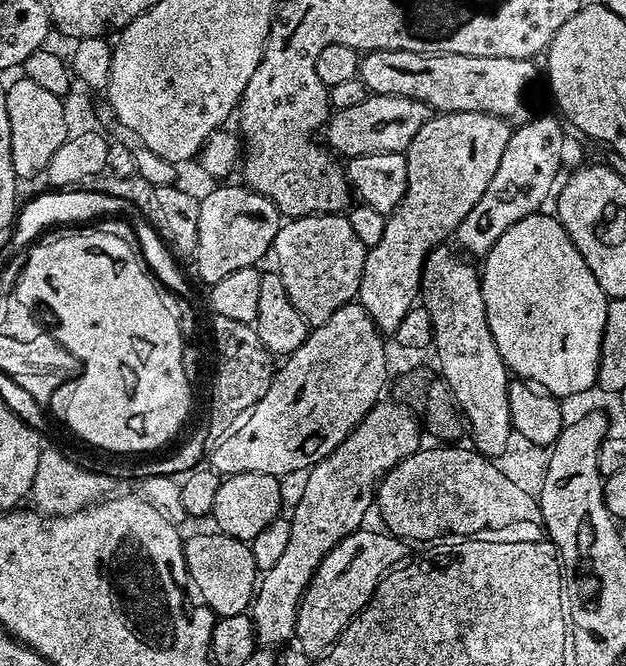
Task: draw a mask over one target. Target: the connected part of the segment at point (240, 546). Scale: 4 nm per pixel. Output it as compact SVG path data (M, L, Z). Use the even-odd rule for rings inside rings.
M215 534L216 536L188 536L184 542L184 567L187 575L192 575L192 584L200 591L205 605L211 608L217 617L233 616L239 612L249 611L254 585L258 580L256 564L252 561L252 549L245 541L235 540L233 536Z

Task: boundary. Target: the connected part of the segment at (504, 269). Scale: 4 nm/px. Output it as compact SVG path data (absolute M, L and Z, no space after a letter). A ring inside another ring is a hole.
M544 215L527 216L514 222L514 226L494 242L482 260L480 285L490 334L494 334L498 354L502 354L502 362L509 373L521 380L532 381L554 397L565 398L597 387L610 299L557 217Z

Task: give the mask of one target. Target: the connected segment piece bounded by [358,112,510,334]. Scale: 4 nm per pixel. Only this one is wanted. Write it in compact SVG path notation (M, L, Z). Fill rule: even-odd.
M449 112L433 115L410 142L406 153L408 185L386 219L381 241L367 249L360 279L358 302L381 333L396 333L402 318L406 318L406 310L417 303L428 253L455 233L458 222L486 194L494 170L502 162L509 135L508 121L499 116Z

